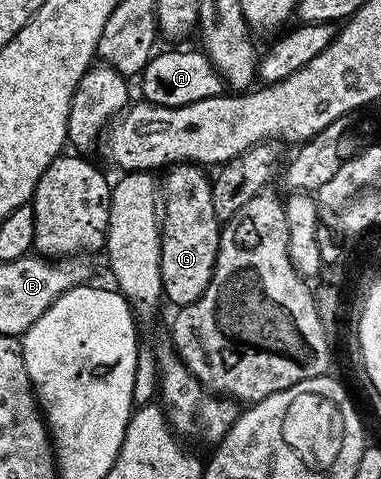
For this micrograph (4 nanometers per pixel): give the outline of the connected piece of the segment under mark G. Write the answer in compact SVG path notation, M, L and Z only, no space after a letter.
M189 162L172 164L165 169L160 180L160 227L162 241L160 242L160 278L162 279L162 295L174 303L175 309L188 306L204 294L208 282L212 278L212 270L218 253L218 238L220 235L220 221L216 218L216 210L212 210L211 177L205 176L199 165Z

